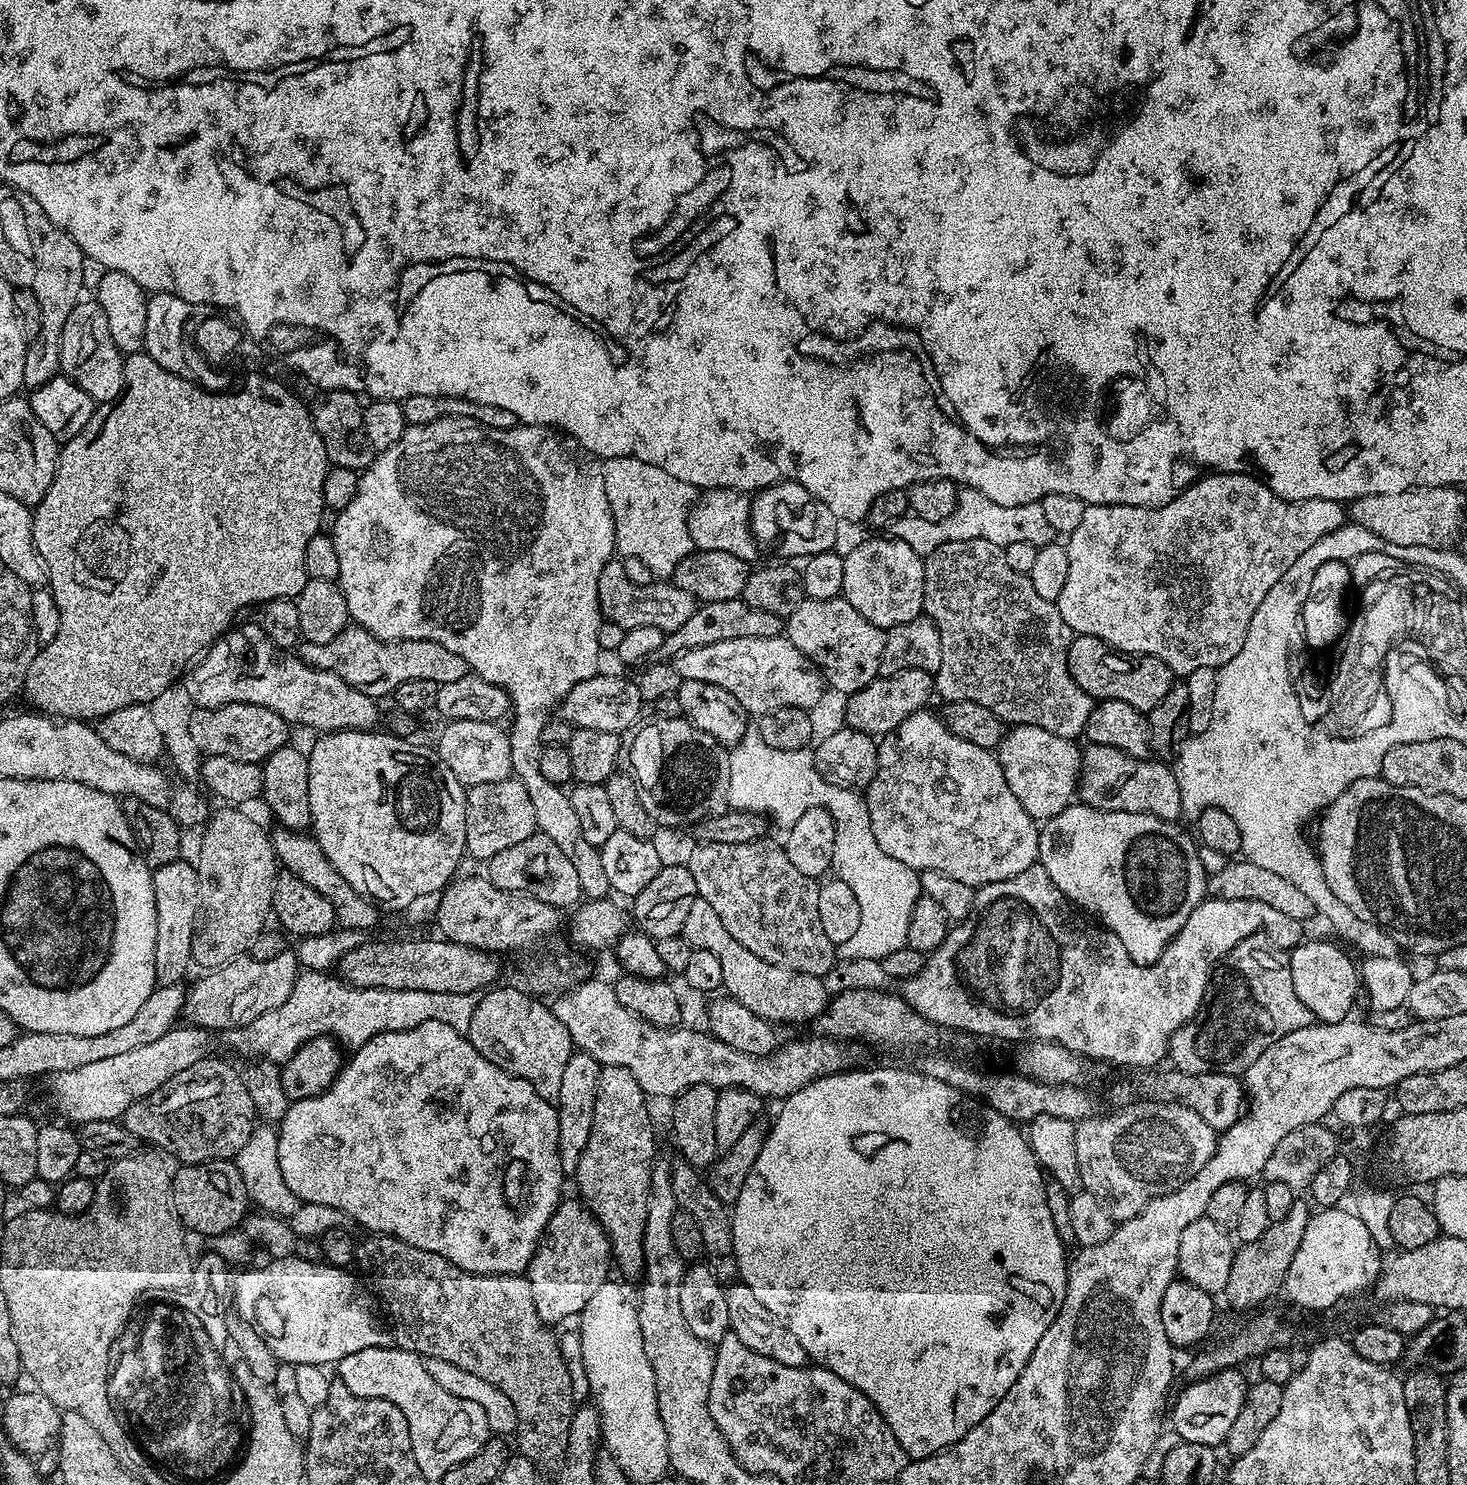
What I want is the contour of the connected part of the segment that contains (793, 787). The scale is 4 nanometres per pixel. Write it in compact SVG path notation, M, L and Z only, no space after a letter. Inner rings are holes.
M749 730L739 742L731 745L728 757L730 758L729 809L738 812L757 812L758 815L771 821L775 827L777 824L781 830L792 828L794 822L798 822L798 818L802 818L802 814L806 814L806 810L810 810L811 808L827 808L829 814L832 816L832 821L836 824L836 833L834 834L834 858L832 859L831 871L834 873L835 879L846 882L846 886L850 886L850 890L854 890L854 898L858 898L858 910L862 910L862 922L858 922L858 930L855 932L854 938L850 938L850 942L842 942L838 946L839 955L843 959L845 956L848 960L873 960L873 962L879 962L886 958L886 954L894 954L894 950L902 950L908 943L910 918L914 914L914 906L920 901L922 895L920 891L920 878L916 869L898 862L898 858L890 858L890 854L886 854L886 850L882 850L882 846L878 846L878 838L874 838L874 826L870 826L870 810L868 809L867 799L859 791L850 788L839 788L830 782L826 782L826 778L822 778L822 774L816 768L815 759L796 760L800 758L782 758L781 753L776 752L775 748L768 746L756 730Z

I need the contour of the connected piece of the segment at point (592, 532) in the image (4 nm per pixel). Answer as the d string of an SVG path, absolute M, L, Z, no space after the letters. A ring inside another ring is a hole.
M453 414L438 418L438 422L430 422L426 426L405 427L402 438L394 442L386 451L379 453L367 468L359 473L358 490L354 494L354 502L341 512L335 513L330 535L334 549L338 554L338 583L344 591L349 617L359 627L379 640L429 640L446 646L446 650L454 650L454 654L462 654L466 658L469 669L475 675L494 682L502 690L508 692L512 728L507 729L510 738L510 758L515 779L521 780L530 794L530 802L534 805L534 818L539 832L551 838L566 859L574 866L578 874L578 886L581 897L589 900L605 899L612 892L610 881L606 879L606 870L602 866L599 848L590 846L586 838L582 838L582 829L578 823L578 814L574 814L571 795L561 785L546 782L538 763L542 758L545 746L544 727L548 724L548 715L563 702L566 694L578 686L578 682L586 682L586 678L597 675L601 671L602 653L598 646L598 626L602 619L600 598L598 596L599 579L602 578L602 566L613 559L616 552L616 535L614 534L614 518L610 514L610 502L606 498L606 482L604 481L603 463L592 453L587 452L572 436L567 436L547 424L517 423L510 430L498 430L478 423L471 415Z

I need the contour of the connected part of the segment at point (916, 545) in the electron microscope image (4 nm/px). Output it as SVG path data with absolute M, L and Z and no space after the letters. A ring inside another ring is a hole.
M964 488L957 495L954 514L950 514L950 518L942 518L942 522L926 522L926 518L909 514L898 518L898 522L892 524L890 532L895 539L906 542L919 556L925 558L946 542L985 540L1001 546L1010 542L1030 542L1030 546L1041 548L1053 543L1058 536L1046 519L1039 502L1022 506L1002 506L973 488Z

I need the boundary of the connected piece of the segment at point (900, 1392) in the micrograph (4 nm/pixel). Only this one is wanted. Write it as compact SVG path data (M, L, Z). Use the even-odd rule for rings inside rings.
M864 1068L861 1072L856 1071L845 1070L835 1072L833 1076L823 1076L802 1086L792 1096L783 1097L781 1104L784 1105L776 1116L776 1125L768 1128L762 1154L758 1154L758 1162L754 1162L754 1170L750 1170L746 1186L742 1186L742 1194L738 1194L736 1203L730 1208L734 1230L734 1254L738 1258L739 1279L746 1286L750 1286L750 1290L754 1290L754 1295L758 1297L758 1302L762 1302L762 1306L766 1306L766 1310L770 1310L770 1314L774 1314L774 1318L778 1318L778 1322L782 1322L782 1326L786 1326L786 1330L794 1334L794 1338L798 1338L798 1346L806 1350L809 1361L815 1362L821 1368L829 1368L831 1372L838 1374L838 1378L842 1378L842 1382L850 1382L850 1386L866 1394L866 1398L870 1398L872 1405L882 1414L886 1426L890 1426L894 1438L898 1438L898 1446L902 1446L905 1457L909 1461L921 1460L957 1444L971 1428L982 1422L982 1418L986 1418L986 1414L990 1414L990 1410L994 1410L994 1406L998 1406L998 1402L1002 1402L1002 1398L1006 1398L1010 1386L1018 1382L1022 1370L1026 1370L1026 1362L1030 1362L1030 1354L1034 1354L1038 1347L1042 1334L1050 1330L1050 1322L1054 1322L1054 1318L1058 1318L1058 1310L1062 1310L1070 1260L1067 1255L1064 1257L1066 1245L1058 1238L1053 1219L1050 1218L1050 1209L1046 1204L1046 1173L1037 1162L1034 1150L1028 1145L1027 1135L1021 1129L1019 1132L1016 1129L1019 1127L1013 1121L998 1114L998 1110L981 1107L967 1092L959 1092L954 1086L929 1076L923 1070L911 1072L908 1068Z

